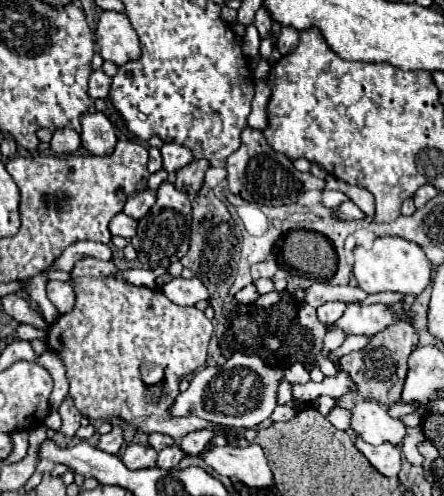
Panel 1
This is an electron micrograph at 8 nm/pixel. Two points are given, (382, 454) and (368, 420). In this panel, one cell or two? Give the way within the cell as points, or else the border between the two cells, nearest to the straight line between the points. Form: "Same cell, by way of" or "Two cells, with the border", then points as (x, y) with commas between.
Two cells, with the border (351, 433), (356, 434), (356, 436), (360, 437), (360, 440), (366, 441), (371, 445), (377, 446), (387, 442), (400, 446)

